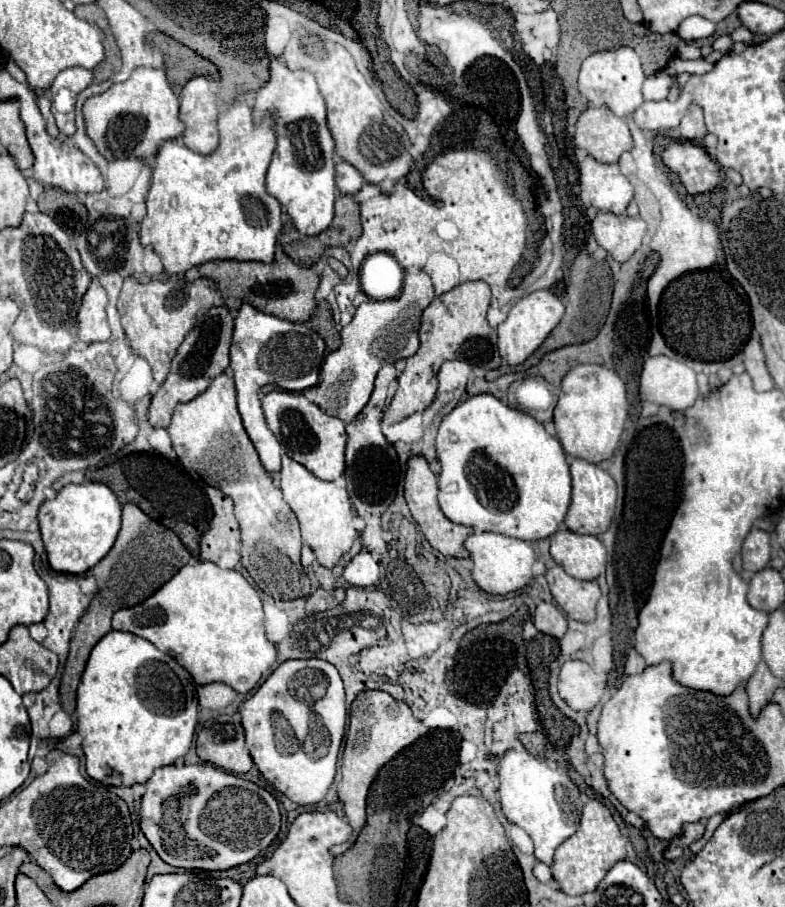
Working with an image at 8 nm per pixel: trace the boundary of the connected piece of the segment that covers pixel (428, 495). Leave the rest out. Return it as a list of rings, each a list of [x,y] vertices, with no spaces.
[[[412,456],[408,460],[408,472],[406,472],[406,482],[404,482],[404,494],[406,494],[406,502],[408,508],[414,516],[414,520],[418,522],[420,530],[424,532],[426,540],[430,542],[432,548],[436,548],[438,552],[442,552],[448,558],[468,558],[468,550],[464,548],[464,540],[474,532],[468,526],[460,526],[450,522],[444,512],[438,506],[436,494],[438,494],[438,484],[436,484],[436,476],[430,472],[428,462],[422,456]]]

